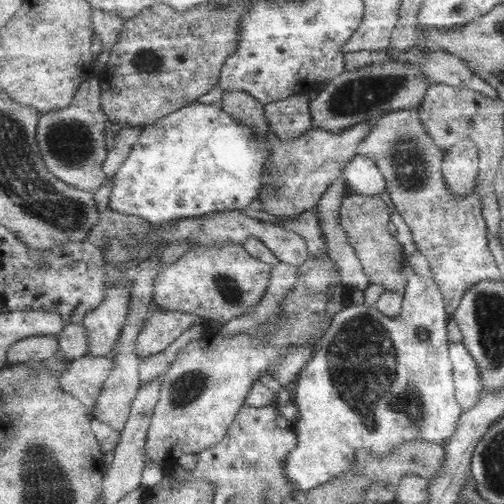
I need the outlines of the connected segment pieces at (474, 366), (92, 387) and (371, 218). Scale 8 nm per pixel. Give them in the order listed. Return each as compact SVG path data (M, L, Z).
M449 342L449 355L453 368L455 398L462 412L470 410L481 398L483 383L476 358L463 343Z
M113 350L108 356L92 356L88 353L75 359L59 376L60 387L74 395L90 412L113 368L115 355L116 351Z
M346 190L340 206L340 225L346 229L348 241L360 259L364 273L371 284L382 284L384 290L396 291L403 296L407 281L400 271L404 265L402 246L388 231L390 209L380 196L362 196Z

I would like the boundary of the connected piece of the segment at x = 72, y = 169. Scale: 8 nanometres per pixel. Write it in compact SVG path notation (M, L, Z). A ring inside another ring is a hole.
M92 74L78 87L70 106L41 114L36 130L41 160L46 169L68 186L94 193L109 179L103 170L108 151L105 136L108 119L100 104L100 82L100 77Z

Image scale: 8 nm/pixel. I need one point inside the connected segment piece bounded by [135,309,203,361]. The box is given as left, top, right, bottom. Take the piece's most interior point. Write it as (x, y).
(161, 327)

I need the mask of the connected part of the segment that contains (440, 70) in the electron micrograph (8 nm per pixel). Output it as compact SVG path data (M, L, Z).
M414 45L407 50L404 61L420 67L430 82L472 89L486 96L499 98L498 91L470 71L468 63L456 54L432 47L423 50L419 45Z

